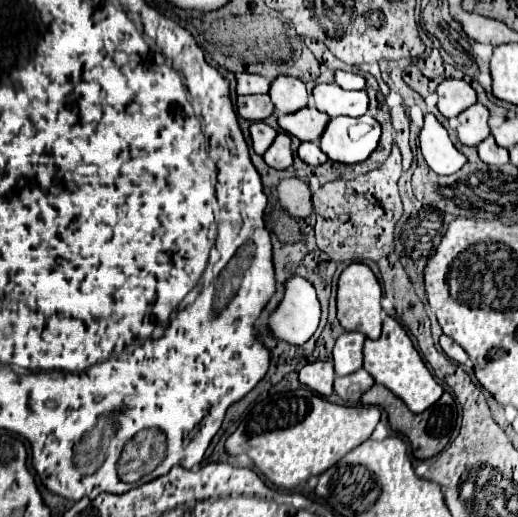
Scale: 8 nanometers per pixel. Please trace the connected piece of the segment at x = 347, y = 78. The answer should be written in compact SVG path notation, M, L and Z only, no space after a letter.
M336 71L336 83L344 89L364 89L366 87L366 79L358 73L346 73L346 71Z

